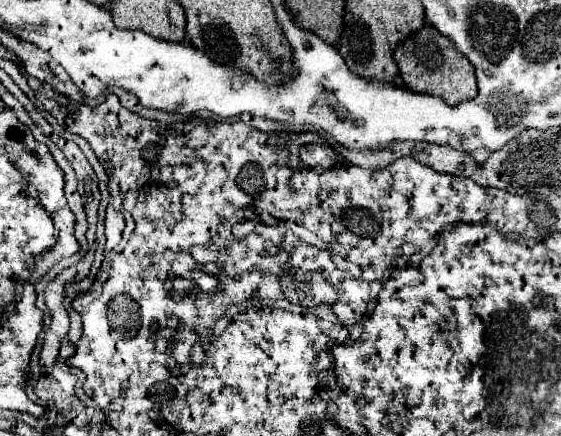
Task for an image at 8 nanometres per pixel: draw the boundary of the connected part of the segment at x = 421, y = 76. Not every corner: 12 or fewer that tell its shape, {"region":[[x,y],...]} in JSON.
{"region":[[426,25],[394,59],[416,93],[478,95],[472,63]]}

